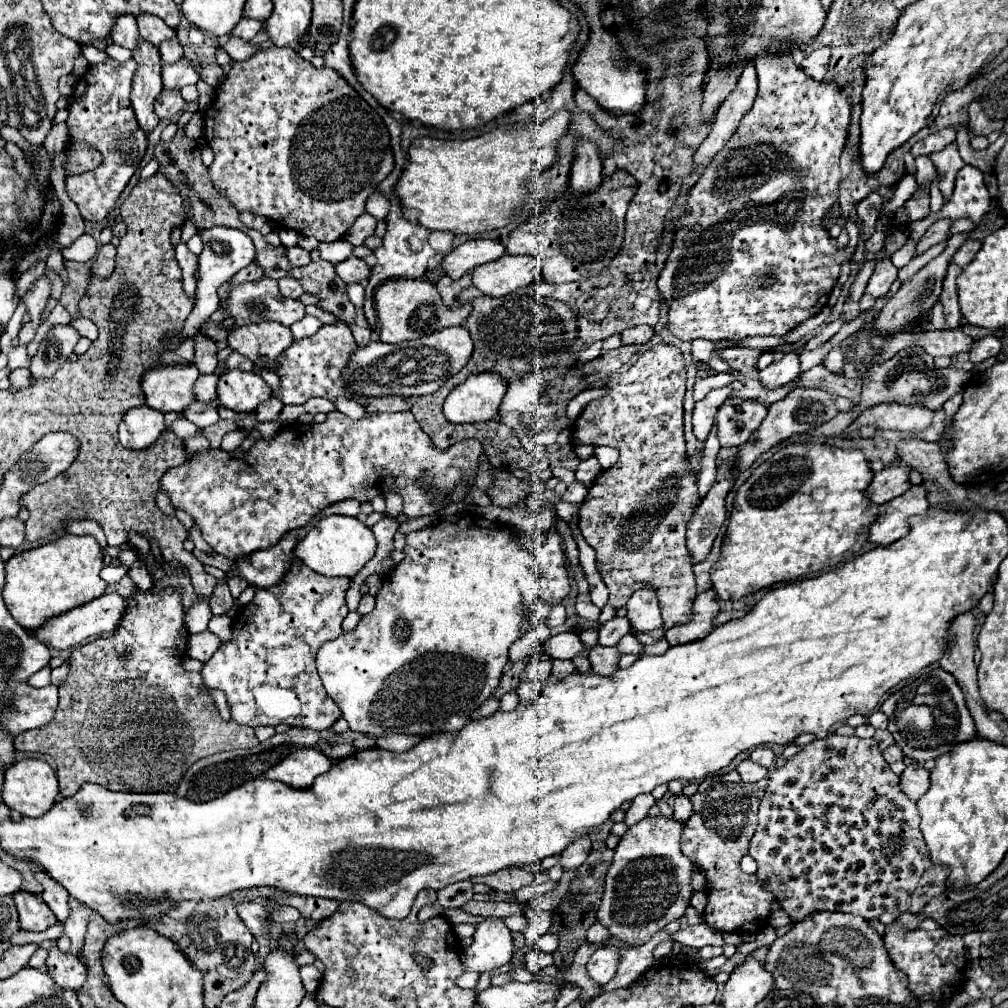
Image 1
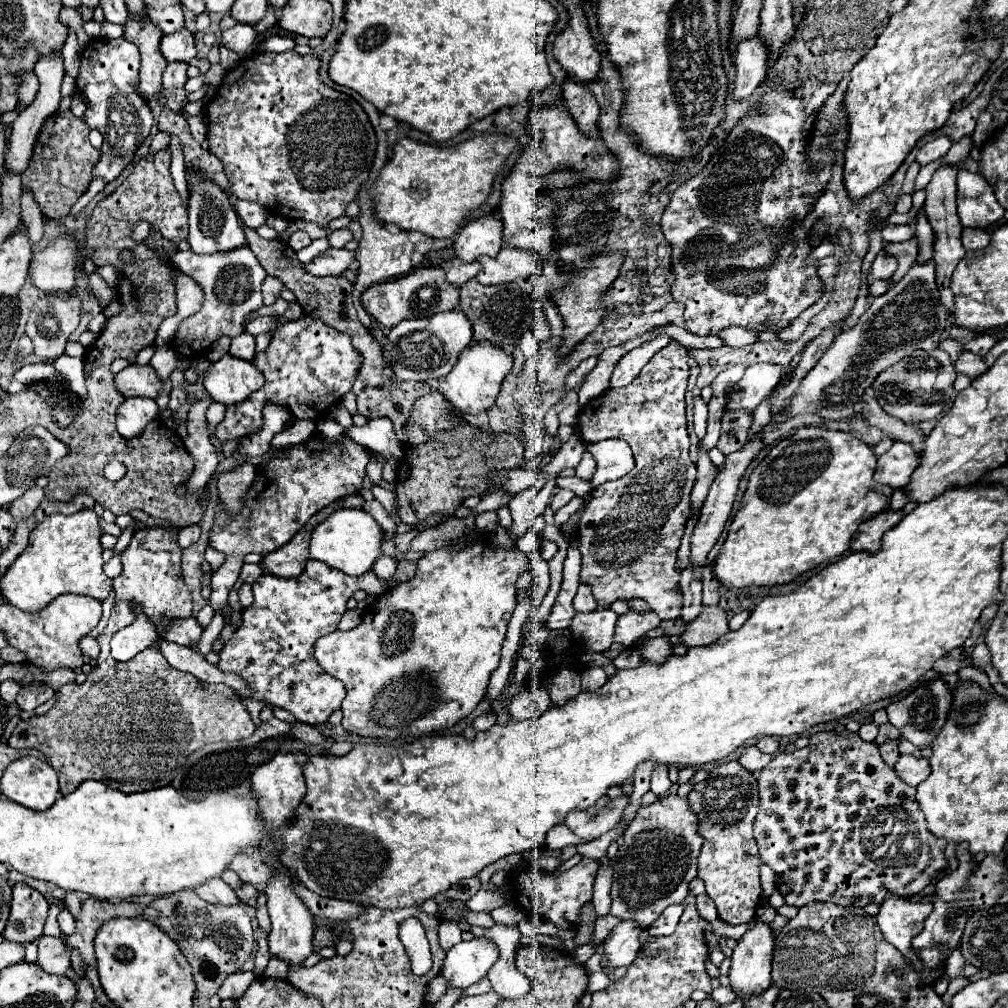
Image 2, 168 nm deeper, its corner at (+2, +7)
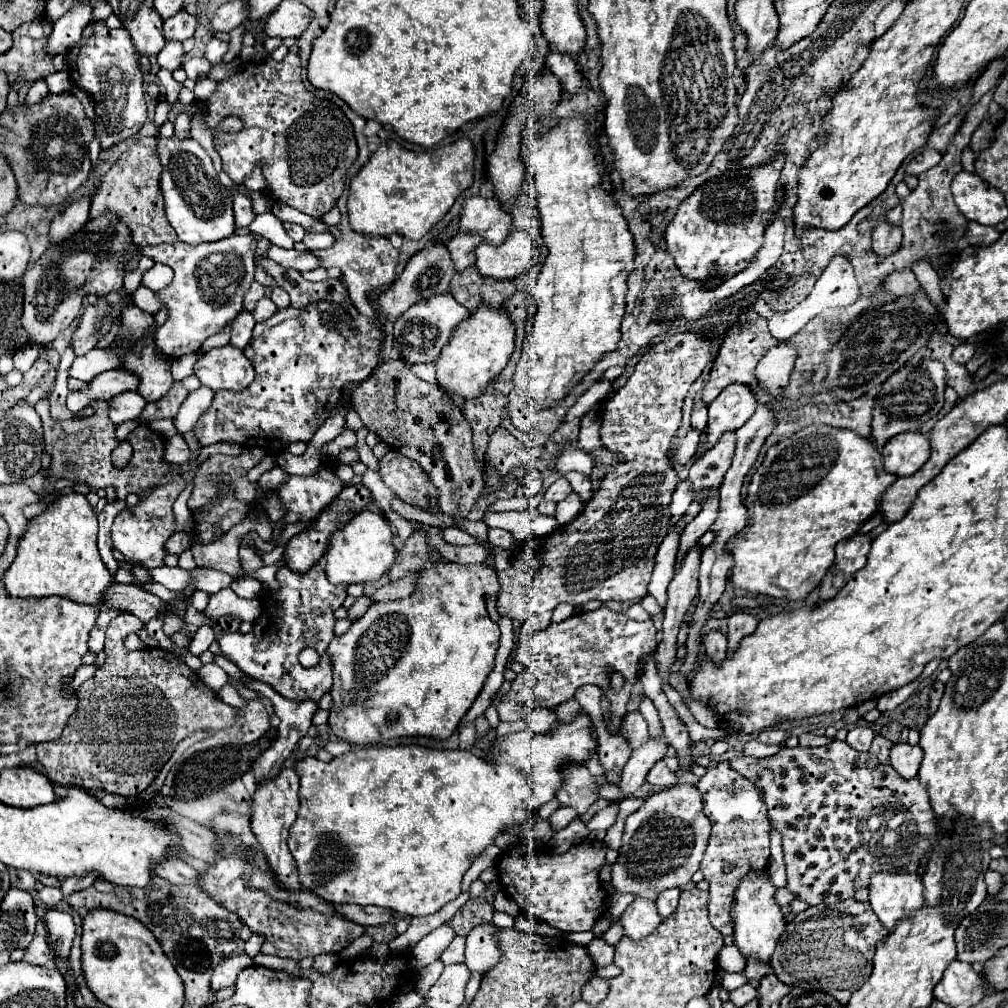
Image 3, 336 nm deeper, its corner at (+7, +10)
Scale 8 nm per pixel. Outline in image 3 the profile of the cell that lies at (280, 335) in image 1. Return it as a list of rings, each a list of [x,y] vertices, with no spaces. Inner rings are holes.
[[[265,296],[265,298],[261,298],[261,300],[257,302],[257,306],[255,306],[255,310],[253,310],[253,316],[257,318],[257,322],[261,322],[261,320],[271,318],[275,312],[277,312],[277,306],[273,304],[273,300],[271,300],[269,296]]]

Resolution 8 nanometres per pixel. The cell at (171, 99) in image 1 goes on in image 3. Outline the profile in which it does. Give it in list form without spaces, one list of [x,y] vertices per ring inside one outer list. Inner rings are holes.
[[[165,42],[161,54],[157,54],[157,62],[163,68],[177,70],[183,64],[183,56],[185,56],[185,50],[183,50],[181,42]]]

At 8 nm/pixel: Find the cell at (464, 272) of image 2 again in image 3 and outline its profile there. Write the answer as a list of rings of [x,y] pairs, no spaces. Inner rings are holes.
[[[457,232],[457,234],[449,240],[447,248],[449,248],[449,252],[451,252],[451,258],[453,258],[453,262],[455,262],[455,270],[457,270],[457,272],[465,270],[467,266],[471,266],[471,264],[475,262],[475,248],[477,248],[481,242],[483,242],[481,236],[469,234],[469,232]]]

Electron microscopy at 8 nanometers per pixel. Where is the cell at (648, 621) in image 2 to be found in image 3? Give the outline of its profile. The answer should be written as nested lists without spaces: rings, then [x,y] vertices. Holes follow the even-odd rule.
[[[605,606],[595,610],[595,612],[573,614],[569,620],[565,620],[561,624],[549,624],[545,630],[521,634],[516,642],[514,660],[521,662],[525,666],[525,670],[521,674],[517,674],[517,678],[511,682],[511,690],[497,704],[499,720],[507,720],[507,722],[511,722],[511,720],[525,720],[537,708],[555,710],[561,702],[571,700],[573,694],[575,694],[575,688],[579,688],[581,684],[597,684],[597,686],[601,686],[605,690],[607,700],[611,702],[607,728],[609,728],[611,734],[617,734],[619,726],[621,726],[621,720],[627,714],[627,702],[629,702],[631,688],[623,688],[621,692],[613,692],[611,690],[611,674],[607,672],[607,668],[613,668],[613,672],[619,672],[625,678],[627,684],[633,684],[637,680],[637,676],[639,676],[641,660],[645,656],[653,654],[657,650],[657,646],[659,646],[657,630],[655,630],[651,620],[649,622],[635,622],[635,620],[629,620],[625,614],[613,612],[611,608],[605,608]]]

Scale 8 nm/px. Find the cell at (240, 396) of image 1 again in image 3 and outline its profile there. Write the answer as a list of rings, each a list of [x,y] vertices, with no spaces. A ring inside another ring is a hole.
[[[227,344],[211,348],[195,364],[195,376],[211,390],[245,390],[255,378],[251,360],[243,350]]]

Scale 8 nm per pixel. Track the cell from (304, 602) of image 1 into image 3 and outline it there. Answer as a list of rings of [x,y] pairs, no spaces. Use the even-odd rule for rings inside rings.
[[[317,562],[307,572],[293,572],[287,566],[279,568],[277,580],[281,584],[279,592],[271,592],[263,598],[263,616],[255,620],[249,634],[223,634],[219,646],[223,654],[235,662],[247,676],[273,686],[287,700],[317,700],[333,686],[333,666],[327,656],[327,646],[333,640],[335,618],[333,612],[343,604],[347,596],[347,586],[331,584],[325,576],[323,562]],[[303,648],[315,648],[321,656],[319,666],[303,668],[297,660]]]

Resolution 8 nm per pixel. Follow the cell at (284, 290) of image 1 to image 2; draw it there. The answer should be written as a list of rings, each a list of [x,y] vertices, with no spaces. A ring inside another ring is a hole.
[[[266,277],[266,281],[262,283],[264,305],[272,305],[276,301],[276,297],[280,297],[282,291],[284,291],[284,283],[278,277]]]

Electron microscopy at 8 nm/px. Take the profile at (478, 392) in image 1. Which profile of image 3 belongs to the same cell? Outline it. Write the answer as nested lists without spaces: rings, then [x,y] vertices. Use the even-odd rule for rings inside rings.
[[[481,304],[469,318],[465,318],[451,334],[449,344],[441,350],[435,368],[439,384],[461,398],[475,398],[479,396],[489,382],[493,382],[499,372],[505,368],[511,352],[513,352],[513,336],[515,328],[507,314],[507,310],[497,308],[493,310],[487,304]]]

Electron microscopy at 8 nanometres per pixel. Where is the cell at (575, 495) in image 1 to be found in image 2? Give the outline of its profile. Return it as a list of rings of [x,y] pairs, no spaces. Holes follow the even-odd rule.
[[[558,489],[558,493],[552,497],[550,505],[552,505],[552,509],[556,511],[556,509],[564,507],[572,497],[574,497],[574,491],[570,491],[570,489]]]

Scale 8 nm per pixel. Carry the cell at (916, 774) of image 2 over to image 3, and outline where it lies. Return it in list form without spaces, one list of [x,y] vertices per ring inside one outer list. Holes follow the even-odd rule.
[[[895,744],[891,748],[891,766],[903,776],[913,778],[917,776],[917,770],[923,760],[923,750],[915,744]]]

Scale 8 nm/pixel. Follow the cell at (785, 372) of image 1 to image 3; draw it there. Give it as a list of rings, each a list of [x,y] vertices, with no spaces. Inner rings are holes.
[[[731,384],[709,404],[709,420],[703,430],[705,438],[701,440],[695,458],[711,450],[725,432],[735,432],[743,426],[755,412],[757,400],[749,386],[745,384]]]

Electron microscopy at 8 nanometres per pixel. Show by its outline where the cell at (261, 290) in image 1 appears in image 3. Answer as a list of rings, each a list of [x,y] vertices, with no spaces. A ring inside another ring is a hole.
[[[229,236],[219,242],[189,246],[185,242],[175,244],[159,244],[141,248],[141,254],[153,258],[159,264],[167,264],[175,276],[169,286],[159,292],[145,288],[143,284],[135,290],[135,304],[149,312],[157,314],[159,310],[167,310],[169,316],[161,328],[157,328],[155,342],[157,348],[169,356],[179,358],[183,354],[193,354],[201,348],[205,338],[221,332],[235,316],[243,310],[243,296],[249,290],[255,272],[253,254],[257,250],[257,242],[253,236]]]

